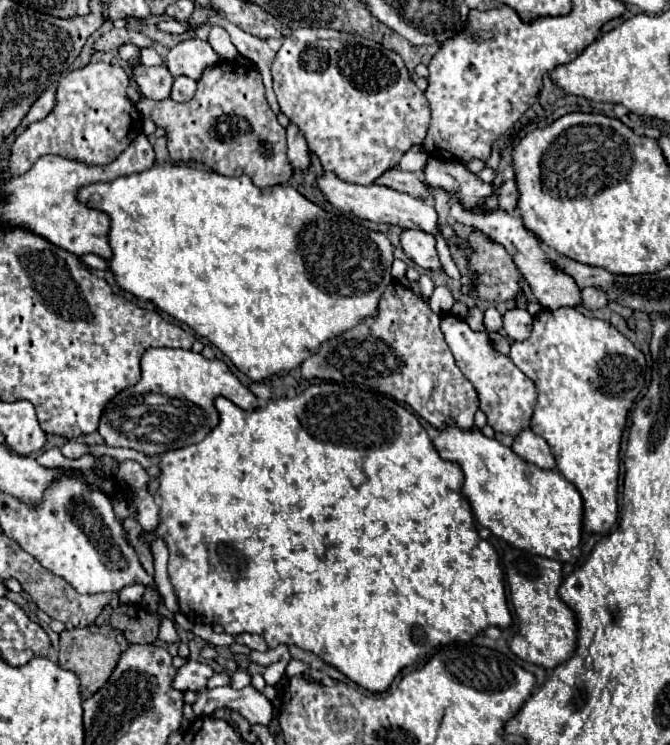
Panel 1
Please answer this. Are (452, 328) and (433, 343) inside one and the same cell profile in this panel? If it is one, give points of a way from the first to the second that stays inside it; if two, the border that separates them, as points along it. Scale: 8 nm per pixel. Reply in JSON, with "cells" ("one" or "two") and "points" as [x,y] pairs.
{"cells":"two","points":[[440,317],[440,327],[445,342],[451,349],[459,370],[461,370],[465,378],[473,384],[477,391],[479,409]]}

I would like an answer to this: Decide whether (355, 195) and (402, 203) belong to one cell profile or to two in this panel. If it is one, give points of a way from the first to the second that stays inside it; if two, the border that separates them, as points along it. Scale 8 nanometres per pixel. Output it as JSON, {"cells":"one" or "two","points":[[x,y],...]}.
{"cells":"one","points":[[379,202]]}

